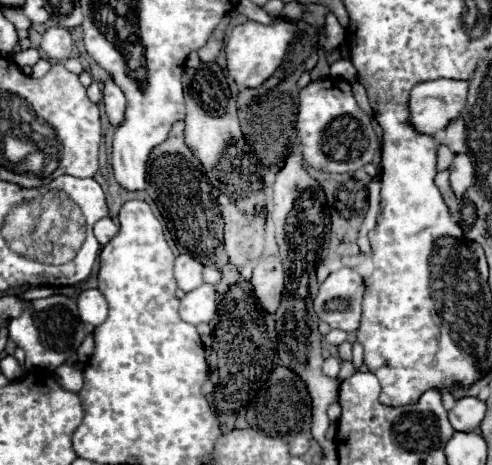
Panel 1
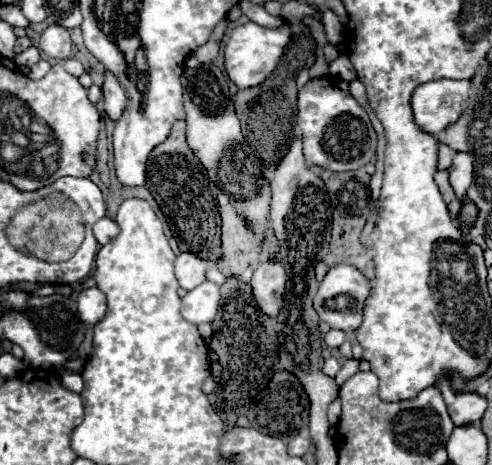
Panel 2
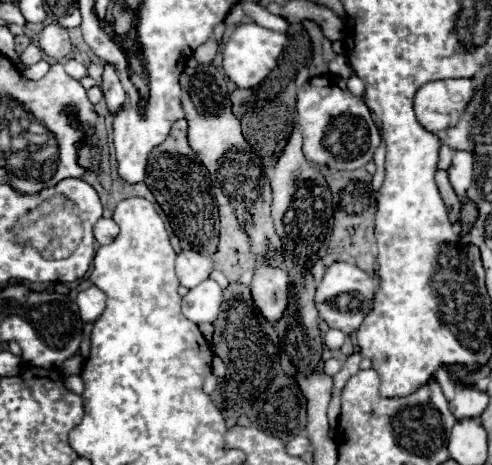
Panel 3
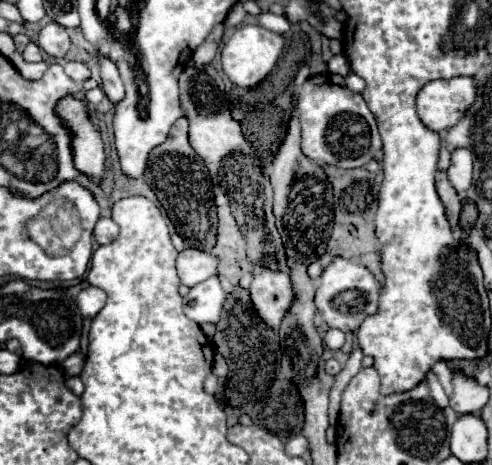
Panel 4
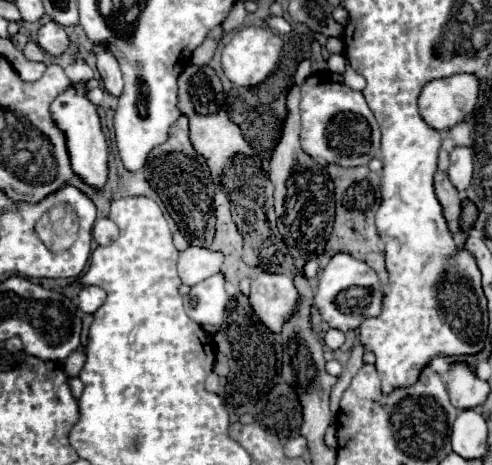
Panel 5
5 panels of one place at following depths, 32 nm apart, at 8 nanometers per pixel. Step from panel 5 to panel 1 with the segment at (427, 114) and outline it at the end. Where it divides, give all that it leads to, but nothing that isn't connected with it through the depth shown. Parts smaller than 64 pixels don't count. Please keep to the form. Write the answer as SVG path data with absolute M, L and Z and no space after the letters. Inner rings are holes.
M430 80L410 92L410 122L420 134L436 134L456 120L466 106L466 80Z

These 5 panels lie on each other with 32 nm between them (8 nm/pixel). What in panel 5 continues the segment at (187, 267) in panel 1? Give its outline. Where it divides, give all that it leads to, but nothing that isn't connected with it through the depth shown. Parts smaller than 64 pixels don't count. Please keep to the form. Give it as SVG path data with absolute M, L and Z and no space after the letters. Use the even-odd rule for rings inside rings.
M190 246L184 252L180 252L178 258L178 274L184 284L194 286L208 276L216 274L224 262L224 254L212 248L202 246Z

